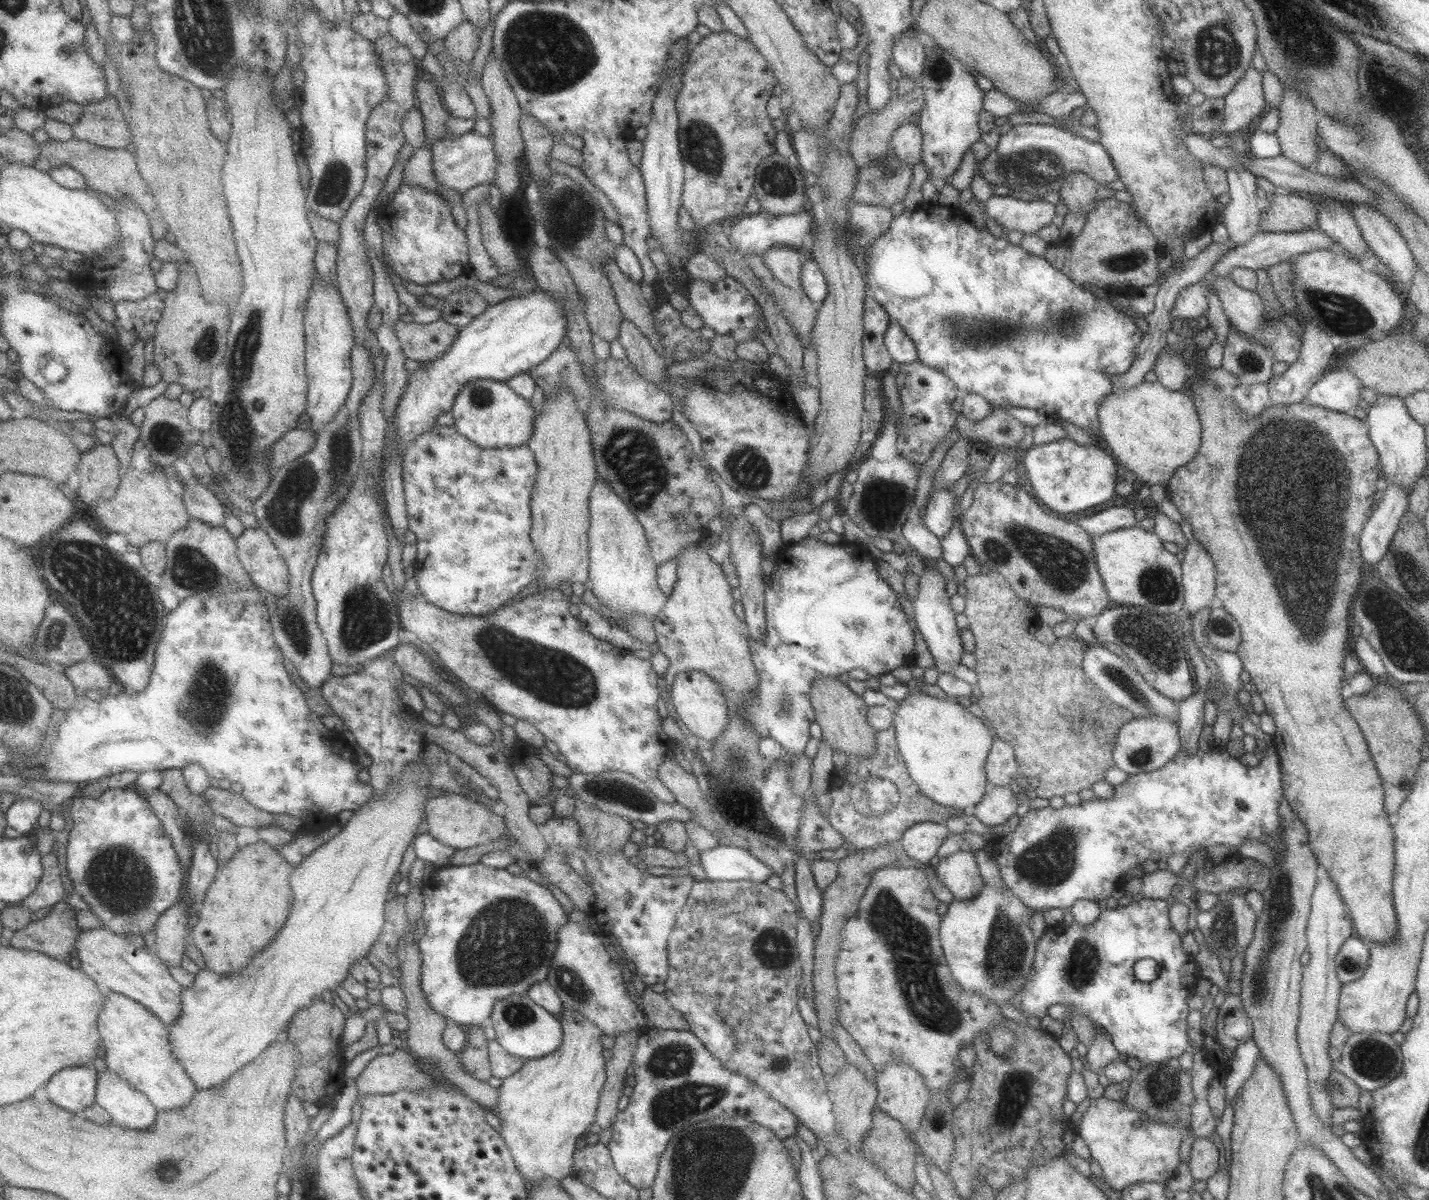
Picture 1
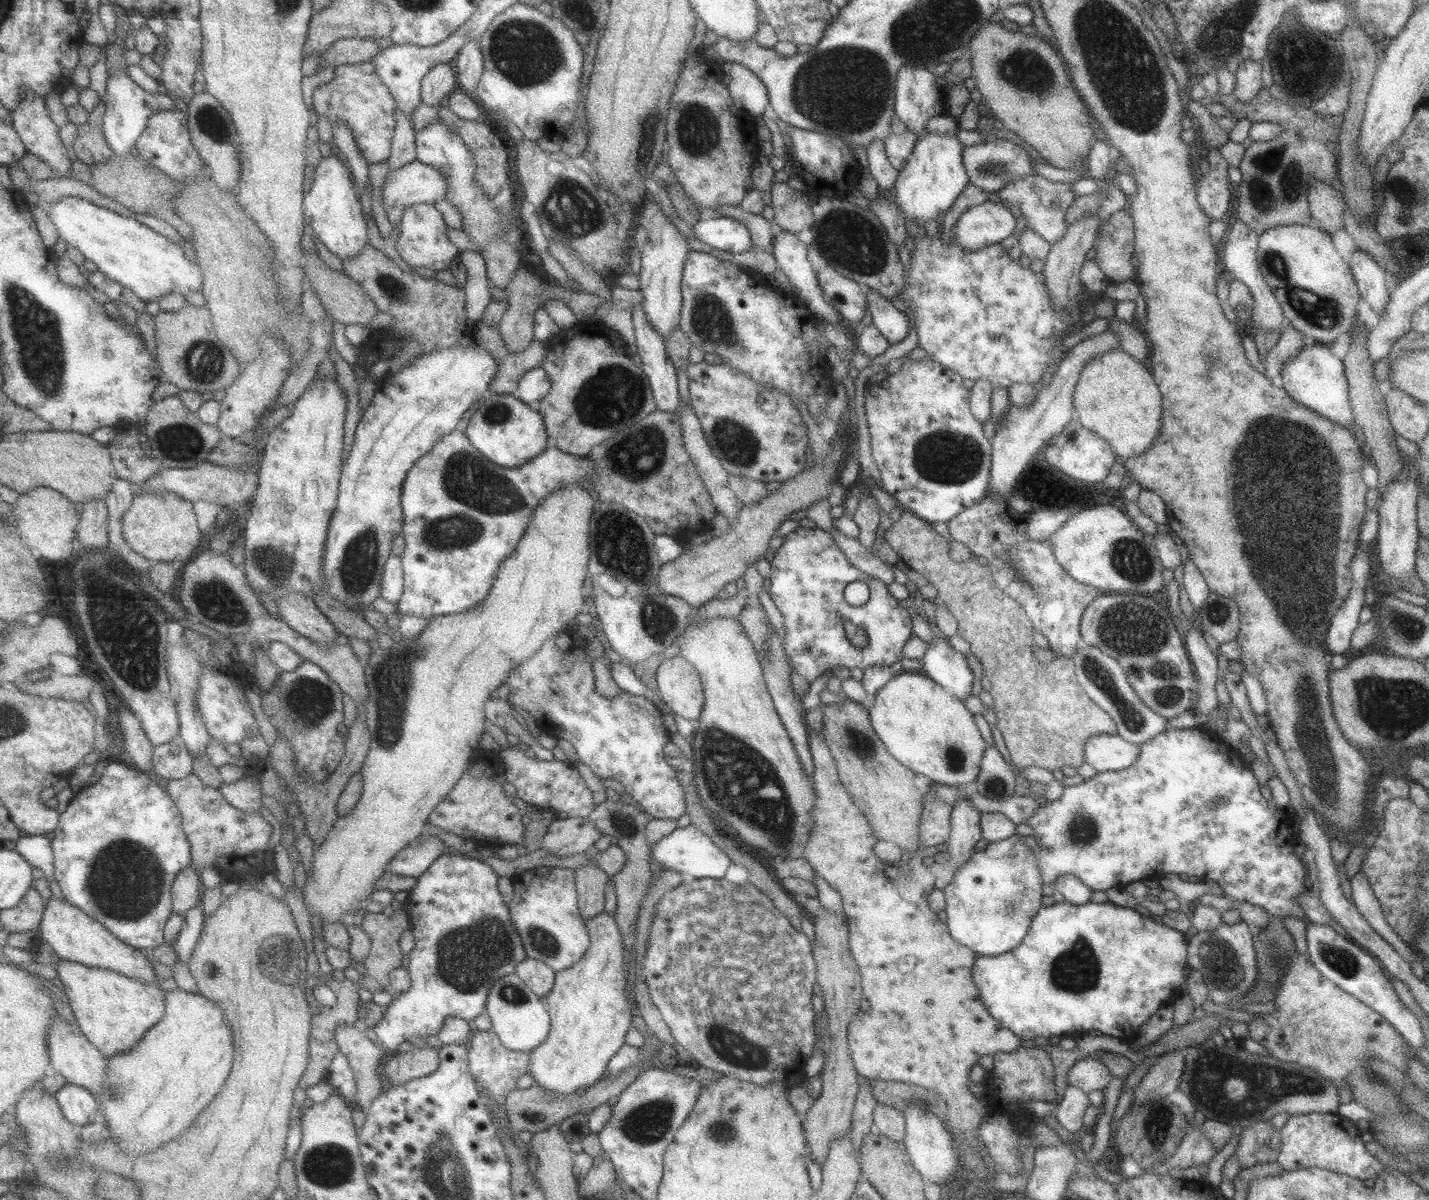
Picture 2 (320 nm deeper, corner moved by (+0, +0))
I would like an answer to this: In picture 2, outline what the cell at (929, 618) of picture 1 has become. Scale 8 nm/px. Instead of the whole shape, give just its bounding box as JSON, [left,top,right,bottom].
[919,632,974,702]

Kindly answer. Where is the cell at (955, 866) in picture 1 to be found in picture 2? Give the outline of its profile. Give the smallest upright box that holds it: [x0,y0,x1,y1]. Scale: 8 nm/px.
[933,797,981,890]

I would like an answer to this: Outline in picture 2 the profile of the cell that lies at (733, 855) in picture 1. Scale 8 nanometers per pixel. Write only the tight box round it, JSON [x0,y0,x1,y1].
[650,822,731,879]

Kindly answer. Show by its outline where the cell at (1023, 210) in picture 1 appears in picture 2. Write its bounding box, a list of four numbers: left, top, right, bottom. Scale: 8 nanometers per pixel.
[952,201,1021,252]

